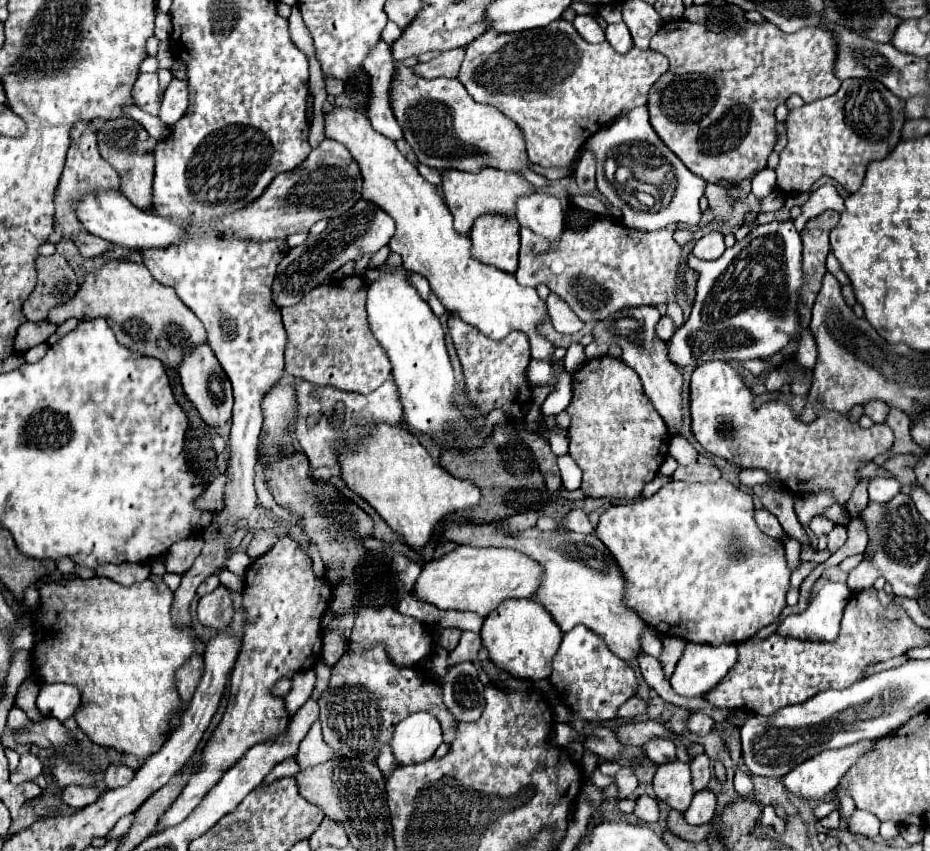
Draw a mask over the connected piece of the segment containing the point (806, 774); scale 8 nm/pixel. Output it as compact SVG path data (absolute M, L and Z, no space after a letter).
M862 740L854 746L838 748L838 750L826 750L800 766L796 766L792 772L788 772L782 782L784 786L808 800L824 800L836 786L840 776L854 764L854 760L866 752L872 746L870 740Z

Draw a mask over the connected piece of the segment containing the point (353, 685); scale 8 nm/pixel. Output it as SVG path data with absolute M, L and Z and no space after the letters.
M382 646L372 650L350 648L334 666L328 690L318 700L320 724L324 726L324 740L348 756L350 750L362 750L368 760L374 760L382 744L390 744L394 726L410 716L412 712L426 710L442 722L444 742L450 744L454 738L454 716L442 704L442 688L430 676L420 676L414 668L398 668L390 662Z

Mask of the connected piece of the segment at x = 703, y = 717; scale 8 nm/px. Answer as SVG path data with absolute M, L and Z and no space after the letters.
M694 712L690 718L688 718L688 730L698 734L698 736L706 736L710 734L710 730L714 728L714 718L710 718L708 714L704 712Z

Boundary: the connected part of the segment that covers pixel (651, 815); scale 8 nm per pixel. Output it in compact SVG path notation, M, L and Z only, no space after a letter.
M640 796L634 808L634 816L642 822L656 822L658 820L658 802L650 796Z

